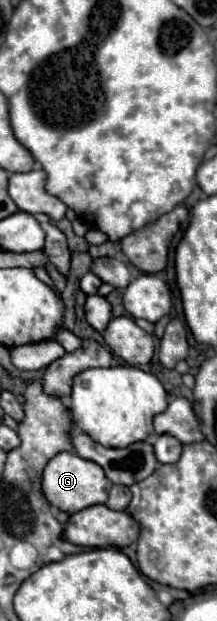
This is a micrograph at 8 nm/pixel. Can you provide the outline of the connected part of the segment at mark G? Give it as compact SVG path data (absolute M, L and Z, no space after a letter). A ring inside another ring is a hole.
M70 451L58 453L44 467L42 491L48 499L48 503L56 505L58 509L62 509L70 515L76 513L76 511L82 511L90 505L104 503L108 499L108 487L110 487L110 481L106 479L104 469L98 463L86 461L86 459L82 459L82 457L78 457L76 453L70 453Z

